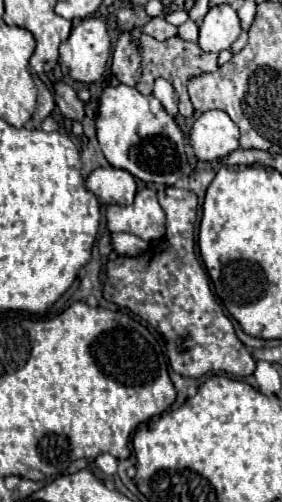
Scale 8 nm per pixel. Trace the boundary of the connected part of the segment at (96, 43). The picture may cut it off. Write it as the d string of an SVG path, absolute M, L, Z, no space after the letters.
M100 17L80 21L68 41L60 45L60 69L80 83L102 79L106 63L112 55L112 39Z

